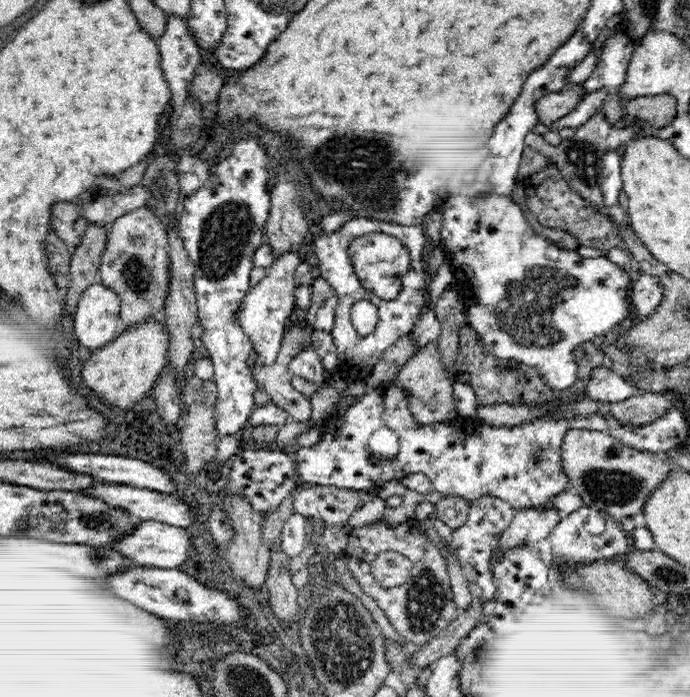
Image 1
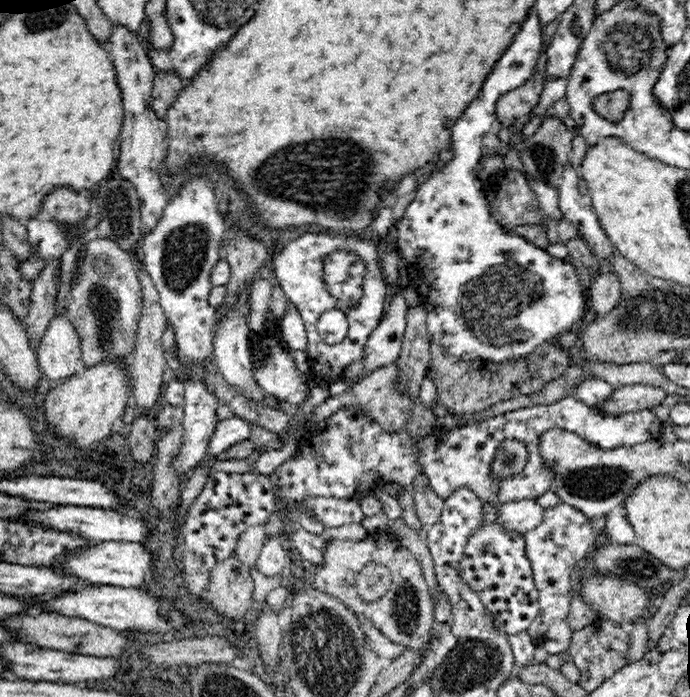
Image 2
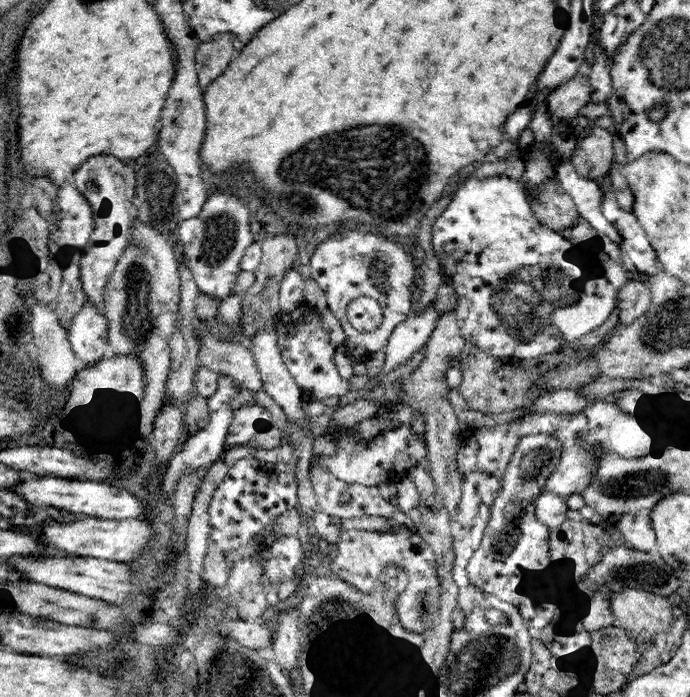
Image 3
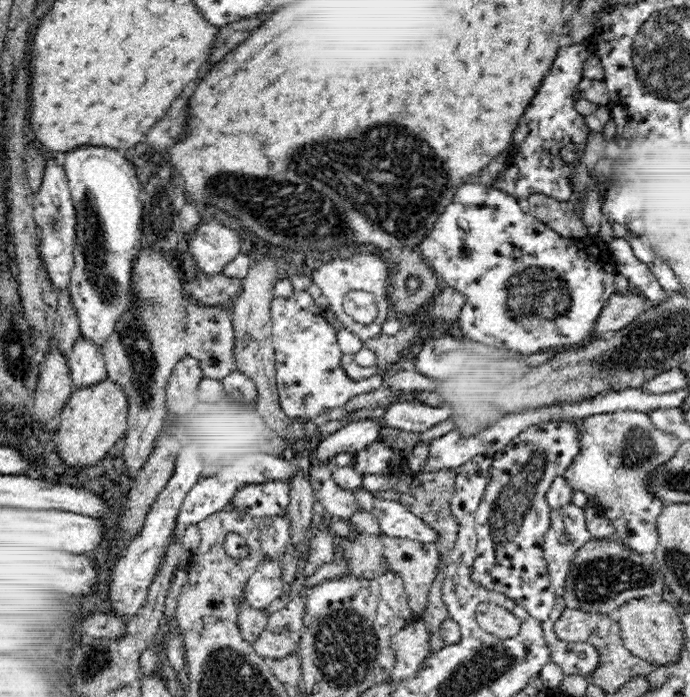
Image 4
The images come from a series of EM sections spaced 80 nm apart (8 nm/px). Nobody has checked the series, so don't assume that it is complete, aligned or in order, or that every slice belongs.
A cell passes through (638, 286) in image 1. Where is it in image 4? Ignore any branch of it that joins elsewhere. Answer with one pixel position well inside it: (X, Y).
(621, 310)

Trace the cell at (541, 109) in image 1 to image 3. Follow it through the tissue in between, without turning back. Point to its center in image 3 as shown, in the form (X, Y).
(564, 103)

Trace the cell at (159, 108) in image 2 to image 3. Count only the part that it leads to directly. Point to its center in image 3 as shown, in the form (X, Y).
(213, 58)

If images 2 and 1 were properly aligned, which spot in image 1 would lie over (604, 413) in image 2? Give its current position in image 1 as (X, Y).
(632, 418)

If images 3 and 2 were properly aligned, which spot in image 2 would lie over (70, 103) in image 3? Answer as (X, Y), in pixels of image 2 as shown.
(26, 129)

